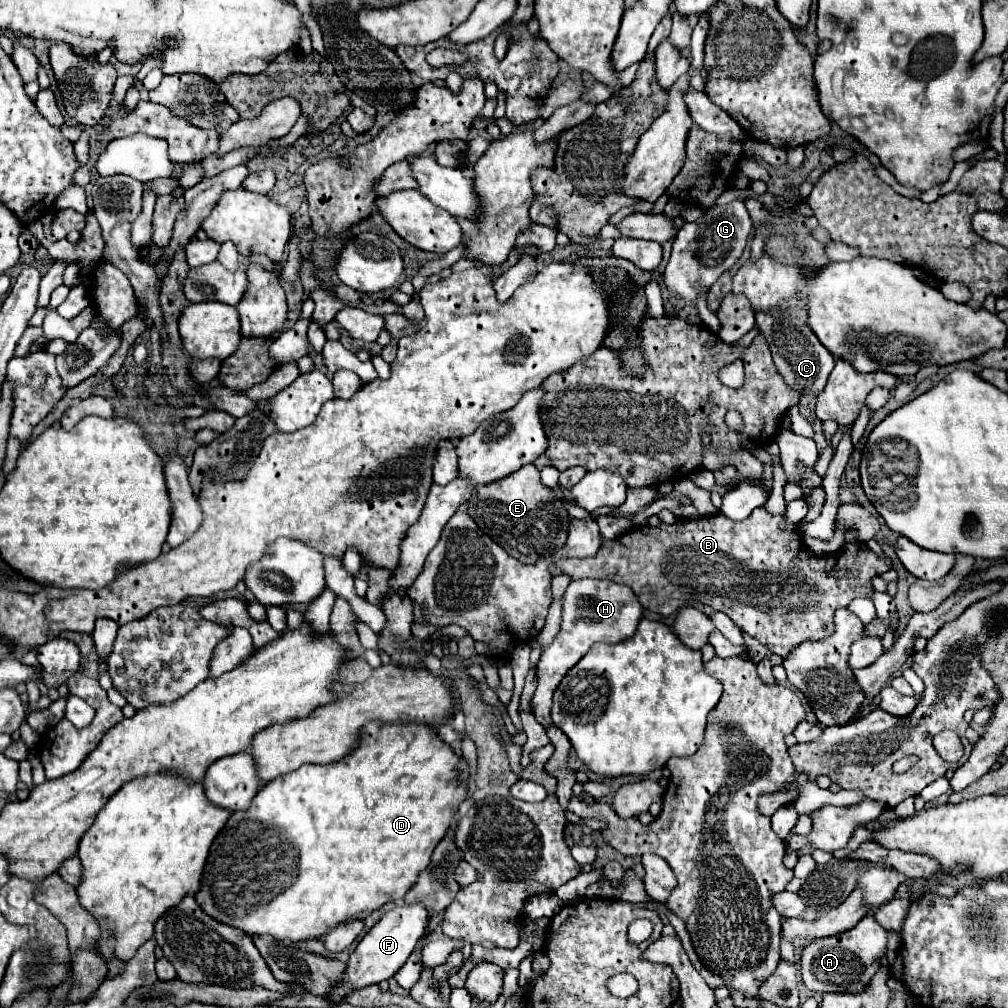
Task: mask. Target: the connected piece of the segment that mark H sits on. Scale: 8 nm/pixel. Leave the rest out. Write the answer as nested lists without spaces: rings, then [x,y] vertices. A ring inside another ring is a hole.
[[[579,579],[571,581],[565,595],[563,595],[563,617],[561,617],[561,629],[555,635],[553,643],[543,647],[541,659],[537,663],[537,691],[533,697],[533,715],[543,725],[549,727],[551,717],[551,697],[557,689],[563,675],[591,649],[593,643],[619,643],[637,631],[639,621],[643,619],[643,607],[639,605],[639,599],[635,597],[633,589],[627,585],[619,585],[613,581],[599,581],[599,579]]]

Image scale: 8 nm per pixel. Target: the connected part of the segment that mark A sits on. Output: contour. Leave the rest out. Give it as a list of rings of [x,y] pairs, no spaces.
[[[865,915],[853,929],[839,937],[815,941],[803,949],[801,975],[807,989],[817,993],[863,993],[873,975],[881,967],[881,957],[887,951],[887,929],[873,915]]]

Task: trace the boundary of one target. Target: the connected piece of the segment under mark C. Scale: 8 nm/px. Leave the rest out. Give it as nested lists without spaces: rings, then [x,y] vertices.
[[[783,305],[775,313],[755,313],[759,333],[767,339],[777,371],[783,375],[785,383],[799,395],[819,397],[827,385],[827,377],[835,365],[835,357],[819,343],[819,339],[807,329],[805,313],[801,305]]]

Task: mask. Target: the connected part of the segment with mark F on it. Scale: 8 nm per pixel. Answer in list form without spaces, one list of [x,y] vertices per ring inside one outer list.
[[[423,903],[393,905],[393,909],[379,919],[379,923],[361,939],[357,949],[351,953],[351,959],[347,963],[347,981],[343,981],[343,985],[339,985],[339,989],[327,997],[333,1003],[339,1003],[343,995],[347,995],[351,989],[367,987],[393,977],[403,967],[407,957],[413,953],[417,941],[427,933],[427,923],[429,923],[429,915]]]

